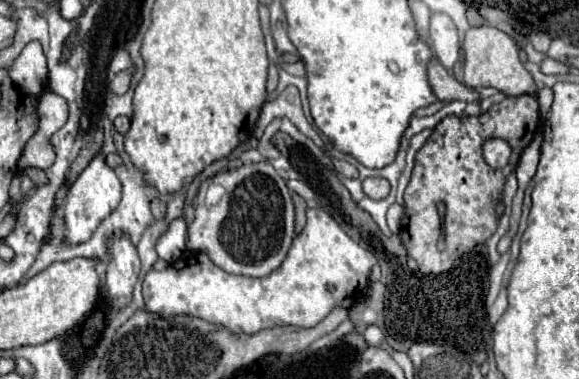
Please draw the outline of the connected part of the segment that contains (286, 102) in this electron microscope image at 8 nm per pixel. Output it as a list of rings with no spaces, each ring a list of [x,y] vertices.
[[[287,87],[277,99],[263,103],[253,135],[259,139],[259,137],[263,135],[263,131],[265,131],[265,127],[267,127],[275,117],[287,117],[291,123],[297,125],[297,129],[299,129],[303,135],[311,137],[319,147],[323,147],[321,137],[319,137],[317,131],[307,123],[307,119],[305,119],[305,115],[303,115],[297,87]]]

